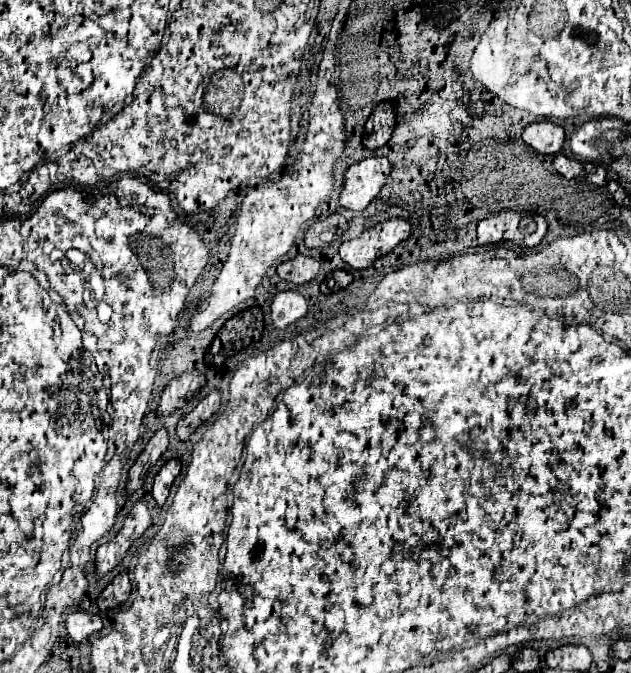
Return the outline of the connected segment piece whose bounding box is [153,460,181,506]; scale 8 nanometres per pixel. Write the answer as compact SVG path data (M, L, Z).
M169 460L155 476L155 482L153 482L153 498L157 502L157 506L163 506L167 496L169 496L169 488L173 484L173 480L179 476L181 472L181 464L179 460Z

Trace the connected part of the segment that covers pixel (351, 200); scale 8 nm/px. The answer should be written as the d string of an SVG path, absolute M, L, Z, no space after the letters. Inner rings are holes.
M367 158L363 162L351 164L345 170L343 188L337 204L345 210L361 212L365 210L379 194L385 178L389 176L389 160L387 158Z

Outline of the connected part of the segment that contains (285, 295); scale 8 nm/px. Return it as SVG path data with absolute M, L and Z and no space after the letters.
M279 292L271 302L275 328L285 328L307 314L307 300L299 292Z

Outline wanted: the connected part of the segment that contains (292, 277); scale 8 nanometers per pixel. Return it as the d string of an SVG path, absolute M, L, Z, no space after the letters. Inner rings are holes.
M295 256L293 260L287 260L287 262L281 262L277 266L277 274L281 280L285 282L291 282L291 284L307 284L309 280L313 280L319 272L319 262L311 256Z

